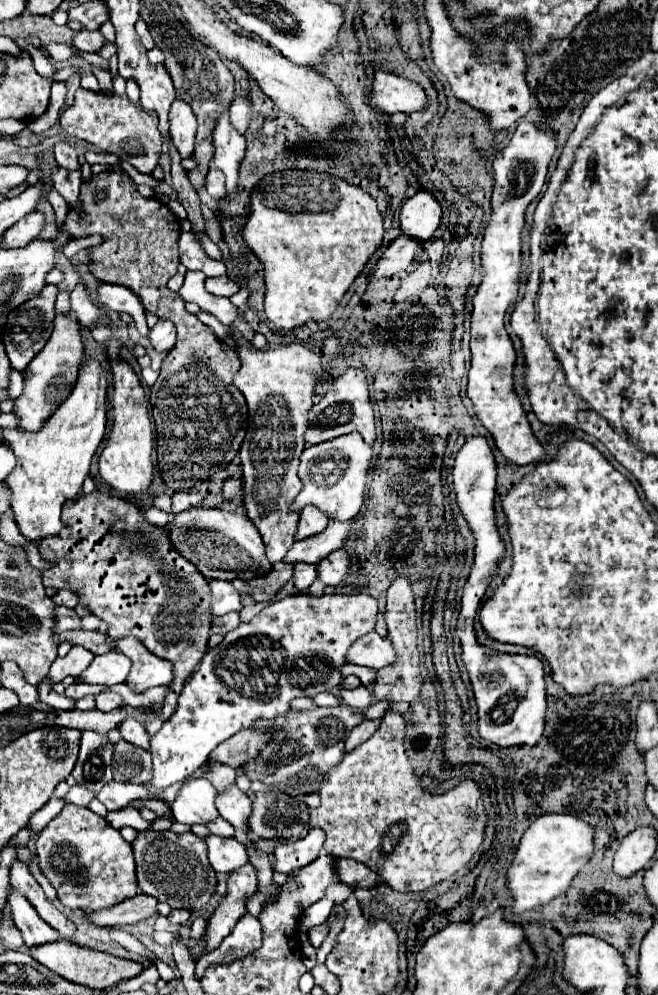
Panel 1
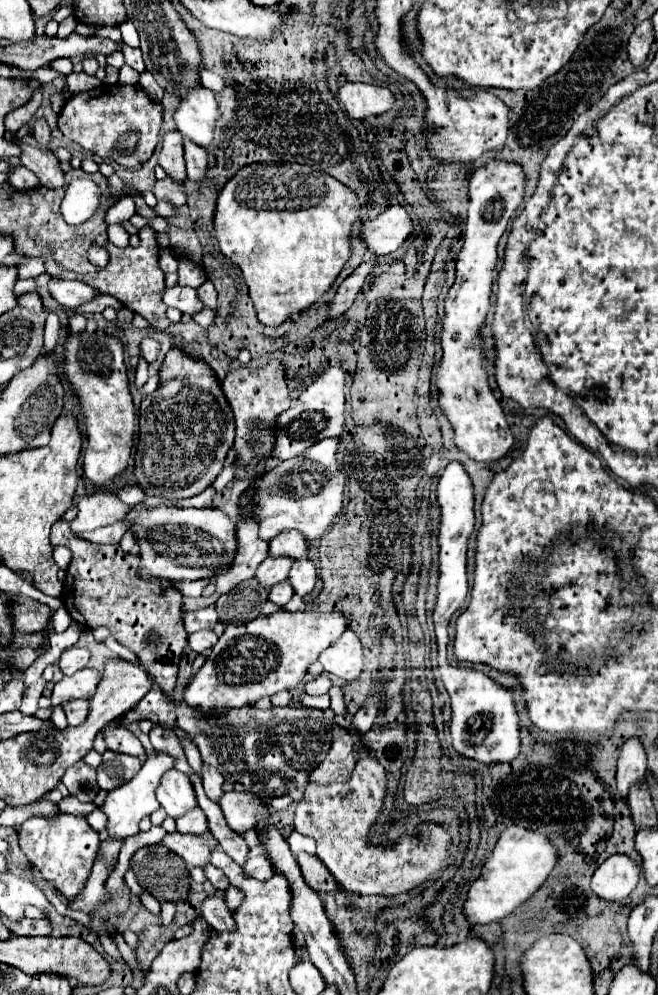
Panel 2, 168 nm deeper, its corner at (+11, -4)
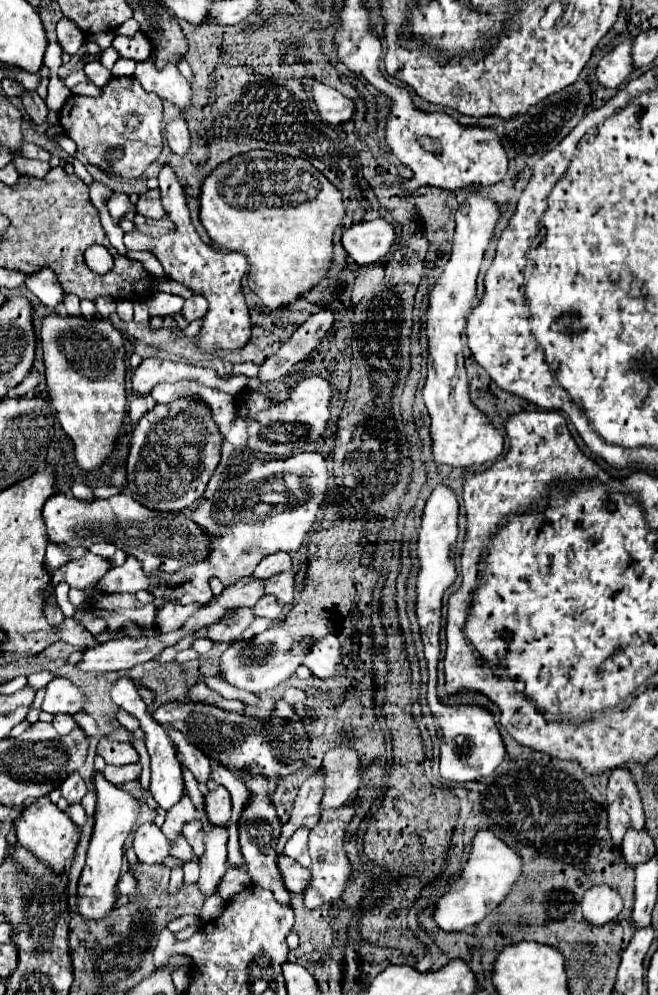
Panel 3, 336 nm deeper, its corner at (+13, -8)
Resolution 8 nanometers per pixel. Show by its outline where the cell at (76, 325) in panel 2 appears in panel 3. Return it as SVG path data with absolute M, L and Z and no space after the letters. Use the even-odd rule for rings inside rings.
M65 293L63 305L65 307L66 312L69 315L73 316L81 315L80 299L76 295L72 293Z

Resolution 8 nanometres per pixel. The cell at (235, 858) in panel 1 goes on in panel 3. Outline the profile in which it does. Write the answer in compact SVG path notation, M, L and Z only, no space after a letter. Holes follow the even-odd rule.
M154 822L142 824L134 834L134 850L144 864L164 864L164 858L170 856L170 846L172 842Z

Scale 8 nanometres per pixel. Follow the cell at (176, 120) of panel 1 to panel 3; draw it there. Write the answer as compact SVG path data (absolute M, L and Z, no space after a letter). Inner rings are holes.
M162 164L160 174L160 192L162 192L162 204L166 208L166 214L172 218L176 224L174 234L162 236L162 238L152 238L142 234L140 230L132 230L124 236L124 244L128 250L152 250L160 264L164 266L164 272L168 278L190 286L196 294L202 294L208 300L208 314L204 318L204 326L200 334L196 336L196 342L202 350L214 352L214 350L236 350L242 348L250 340L250 318L248 318L248 306L242 296L240 288L240 278L244 276L248 262L242 254L238 252L218 252L204 244L200 236L196 234L190 214L188 214L188 202L182 184L178 182L176 172L172 166Z

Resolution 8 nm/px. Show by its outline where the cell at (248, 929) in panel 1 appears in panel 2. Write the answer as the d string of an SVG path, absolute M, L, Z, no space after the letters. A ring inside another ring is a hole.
M220 890L206 896L206 900L202 902L202 916L212 922L214 930L224 930L226 932L226 930L234 930L236 924L234 924L232 912L224 904L224 898L226 898L226 894L220 892Z

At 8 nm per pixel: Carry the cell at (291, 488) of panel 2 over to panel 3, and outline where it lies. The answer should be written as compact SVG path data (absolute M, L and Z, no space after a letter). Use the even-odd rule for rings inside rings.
M302 452L288 460L274 464L272 460L248 458L250 470L232 482L220 484L216 494L208 500L198 500L192 520L204 530L214 534L214 546L210 548L210 558L184 566L176 574L152 574L144 576L142 566L134 556L122 566L114 566L98 582L98 588L106 592L138 592L148 590L156 598L166 598L178 604L208 602L210 586L208 578L216 576L224 586L232 586L238 578L250 576L256 564L274 552L298 552L304 544L308 532L314 528L316 514L326 498L328 490L328 468L326 460L318 452ZM246 478L246 480L244 480Z

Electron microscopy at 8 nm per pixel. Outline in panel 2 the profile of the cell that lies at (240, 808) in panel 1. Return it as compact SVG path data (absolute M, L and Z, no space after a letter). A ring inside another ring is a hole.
M202 764L202 784L204 784L204 790L206 790L208 798L214 800L214 802L218 802L220 796L222 796L224 776L216 768L212 768L208 764Z

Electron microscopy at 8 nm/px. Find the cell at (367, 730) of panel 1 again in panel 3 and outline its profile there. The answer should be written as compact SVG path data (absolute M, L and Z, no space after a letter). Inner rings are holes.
M322 766L300 786L296 802L294 802L292 816L282 826L278 839L278 852L284 850L284 844L288 842L288 838L294 834L294 830L298 826L314 828L314 822L318 822L318 818L320 818L320 804L322 804L322 796L324 796L324 780L326 780L326 770Z

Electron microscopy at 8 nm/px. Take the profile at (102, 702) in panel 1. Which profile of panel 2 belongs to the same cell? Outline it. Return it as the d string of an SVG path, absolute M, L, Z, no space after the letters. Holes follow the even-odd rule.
M72 700L72 702L64 704L62 710L66 712L68 726L78 726L80 722L84 722L84 718L88 714L88 700Z

